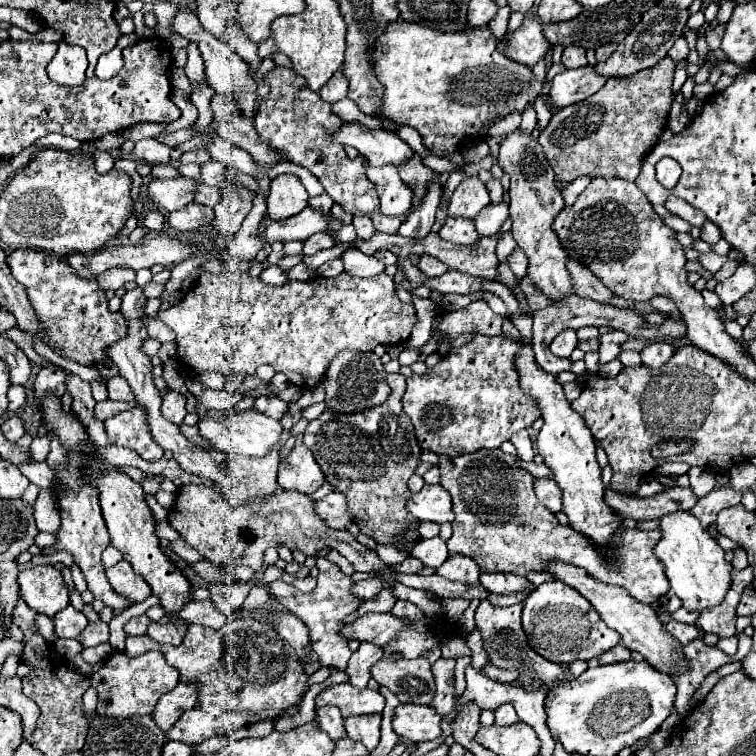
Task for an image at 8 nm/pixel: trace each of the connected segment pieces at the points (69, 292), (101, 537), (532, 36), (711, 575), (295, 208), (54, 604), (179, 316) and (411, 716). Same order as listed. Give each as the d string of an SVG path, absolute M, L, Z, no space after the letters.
M16 249L6 257L6 263L8 263L14 279L26 287L30 305L34 307L34 313L42 325L42 331L36 333L36 337L44 345L48 345L54 353L58 353L60 357L76 361L80 365L96 365L96 363L102 363L104 359L108 359L106 351L112 343L116 343L128 335L128 319L120 311L114 313L108 309L108 299L106 299L104 291L96 285L98 277L84 279L66 261L62 261L54 255L48 255L48 253L34 251L34 249Z
M54 477L52 493L56 497L56 505L58 505L58 511L60 511L62 525L60 525L60 529L56 533L56 543L50 545L50 547L44 547L42 555L50 555L50 553L58 553L58 551L72 553L74 555L74 563L82 569L82 573L86 577L86 583L88 583L88 589L94 593L96 599L104 601L104 605L114 607L114 609L130 607L130 601L126 597L116 595L114 589L110 587L110 583L106 579L106 573L104 573L102 559L100 559L102 551L110 545L110 537L108 537L108 531L106 531L106 521L102 517L102 509L100 509L100 499L98 499L96 487L92 483L82 483L78 493L76 493L62 479Z
M526 17L522 27L512 35L510 47L508 47L508 57L516 63L530 65L530 69L546 55L550 49L542 25L538 21L532 21L532 17Z
M674 511L658 519L660 521L660 541L654 547L654 555L662 561L670 589L682 599L688 611L704 611L718 605L730 587L732 565L724 559L724 549L718 541L704 531L700 521L690 511Z
M278 175L270 183L268 217L274 221L288 219L308 205L308 193L296 175Z
M52 565L30 567L18 575L18 585L28 607L36 613L54 617L58 611L68 607L68 587L62 573Z
M242 264L222 275L202 273L180 305L172 305L168 311L158 313L158 319L176 333L176 357L188 371L218 371L227 378L240 371L254 375L260 365L272 365L278 373L284 373L292 385L312 389L322 381L328 363L336 353L344 349L372 351L376 345L398 345L394 341L404 343L418 321L414 305L402 303L396 297L394 287L388 287L386 273L366 279L340 273L332 279L316 277L310 281L288 281L272 287L262 283L258 277L251 277L248 270L249 267Z
M402 703L396 707L392 717L392 727L398 735L420 743L432 741L442 735L442 717L428 705Z

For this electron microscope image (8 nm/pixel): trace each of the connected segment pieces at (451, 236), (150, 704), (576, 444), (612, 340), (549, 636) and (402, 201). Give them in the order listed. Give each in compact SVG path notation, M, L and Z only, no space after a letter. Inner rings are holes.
M448 217L446 223L442 225L442 229L438 231L438 235L444 241L460 243L460 245L472 245L480 239L480 235L474 229L474 221L468 221L462 217Z
M112 651L102 667L92 675L90 683L98 691L98 715L100 717L142 717L152 713L156 701L172 691L180 681L180 673L166 663L160 651L146 651L130 657L124 651Z
M522 343L520 353L514 359L514 365L520 375L520 389L528 397L536 401L536 407L542 413L544 425L538 433L536 445L538 453L544 457L544 463L554 475L562 491L562 511L568 515L570 525L588 535L594 543L608 545L610 535L620 527L620 515L616 515L604 503L604 485L600 479L600 467L596 463L596 443L592 439L590 429L586 427L584 419L570 407L562 385L558 383L556 375L546 373L534 359L534 349L528 343Z
M612 331L608 335L600 335L600 361L598 361L598 365L606 365L608 361L620 357L624 341L628 341L628 335L624 331Z
M546 581L526 597L522 611L522 627L530 647L548 661L560 665L568 665L576 659L598 659L608 649L616 647L622 639L620 633L604 625L596 609L592 609L592 605L588 605L588 601L580 597L576 589L564 585L562 581Z
M392 165L368 167L368 179L374 181L384 215L408 215L412 209L412 189L400 181Z

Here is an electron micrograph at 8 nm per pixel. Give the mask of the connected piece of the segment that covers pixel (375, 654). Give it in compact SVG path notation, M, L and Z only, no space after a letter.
M362 641L358 651L352 653L348 661L346 673L349 675L348 683L355 687L366 687L368 679L370 679L370 669L376 661L380 661L384 657L384 649L378 645L372 645L368 641Z

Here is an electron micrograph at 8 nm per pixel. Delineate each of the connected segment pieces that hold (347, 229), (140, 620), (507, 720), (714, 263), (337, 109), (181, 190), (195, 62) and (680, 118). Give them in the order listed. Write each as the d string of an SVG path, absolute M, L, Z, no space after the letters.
M352 224L342 227L338 233L332 235L333 240L344 244L351 243L355 237L356 232Z
M138 615L138 617L132 617L132 619L124 625L124 631L126 631L126 635L144 635L150 623L152 623L152 621L150 621L148 615Z
M504 703L500 707L496 707L496 725L512 725L518 721L518 715L516 715L516 709L512 703Z
M706 253L706 255L700 255L700 263L704 269L708 269L710 273L716 273L718 269L722 269L722 265L728 261L728 257L722 257L722 255L716 255L716 253Z
M348 98L342 99L332 105L332 112L344 122L357 120L372 130L383 129L381 122L373 117L363 114L356 103Z
M178 177L178 179L154 179L148 185L148 195L154 205L154 209L162 213L172 213L182 209L184 205L192 203L194 199L194 189L196 183L188 177Z
M190 41L188 47L188 63L186 63L186 75L190 77L190 81L206 81L206 75L204 75L204 61L200 57L200 51L196 49L196 41Z
M679 91L672 103L667 127L676 134L684 130L689 125L689 122L691 123L691 119L689 119L687 109L684 105L684 97L681 91Z

